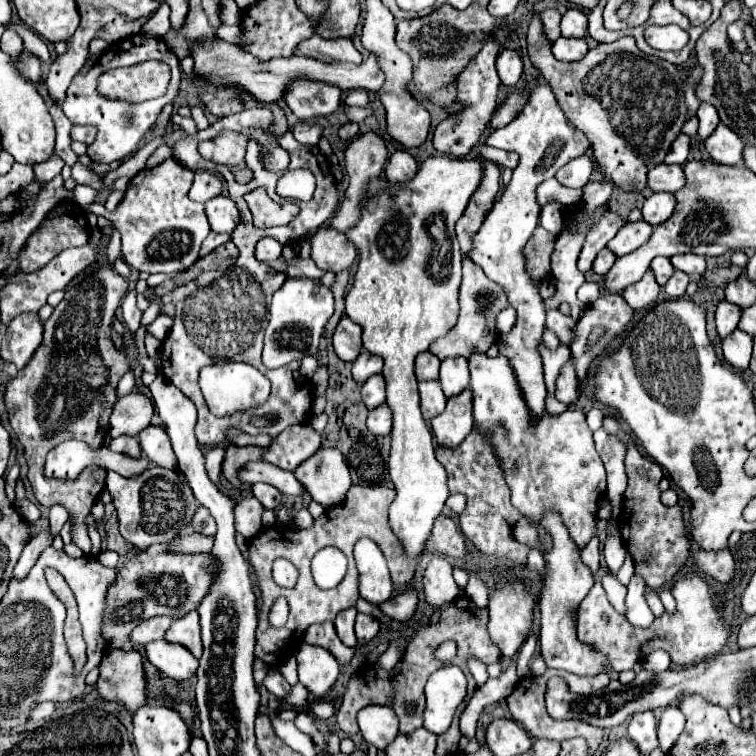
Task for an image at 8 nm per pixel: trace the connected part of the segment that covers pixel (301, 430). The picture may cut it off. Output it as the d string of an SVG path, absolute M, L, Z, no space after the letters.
M298 424L296 428L286 428L278 438L274 438L266 446L262 460L294 472L304 460L318 452L320 446L322 436L314 432L310 426Z

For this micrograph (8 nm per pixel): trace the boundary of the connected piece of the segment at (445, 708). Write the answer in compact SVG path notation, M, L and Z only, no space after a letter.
M442 666L428 678L424 693L424 728L440 735L450 727L458 704L466 698L466 676L458 666Z

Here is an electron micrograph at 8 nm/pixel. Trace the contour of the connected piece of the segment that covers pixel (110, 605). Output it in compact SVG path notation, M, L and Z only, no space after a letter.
M140 552L116 570L116 580L106 592L102 638L112 648L122 648L128 642L132 628L136 628L142 620L162 614L180 618L196 610L196 604L200 604L204 592L208 592L208 580L212 580L212 564L208 564L208 554L160 552L152 556Z

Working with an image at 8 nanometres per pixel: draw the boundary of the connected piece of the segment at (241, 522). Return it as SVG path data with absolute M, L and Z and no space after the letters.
M246 496L238 500L234 506L236 532L240 532L246 540L256 536L256 532L262 530L262 522L260 522L262 512L264 512L264 506L254 496Z

